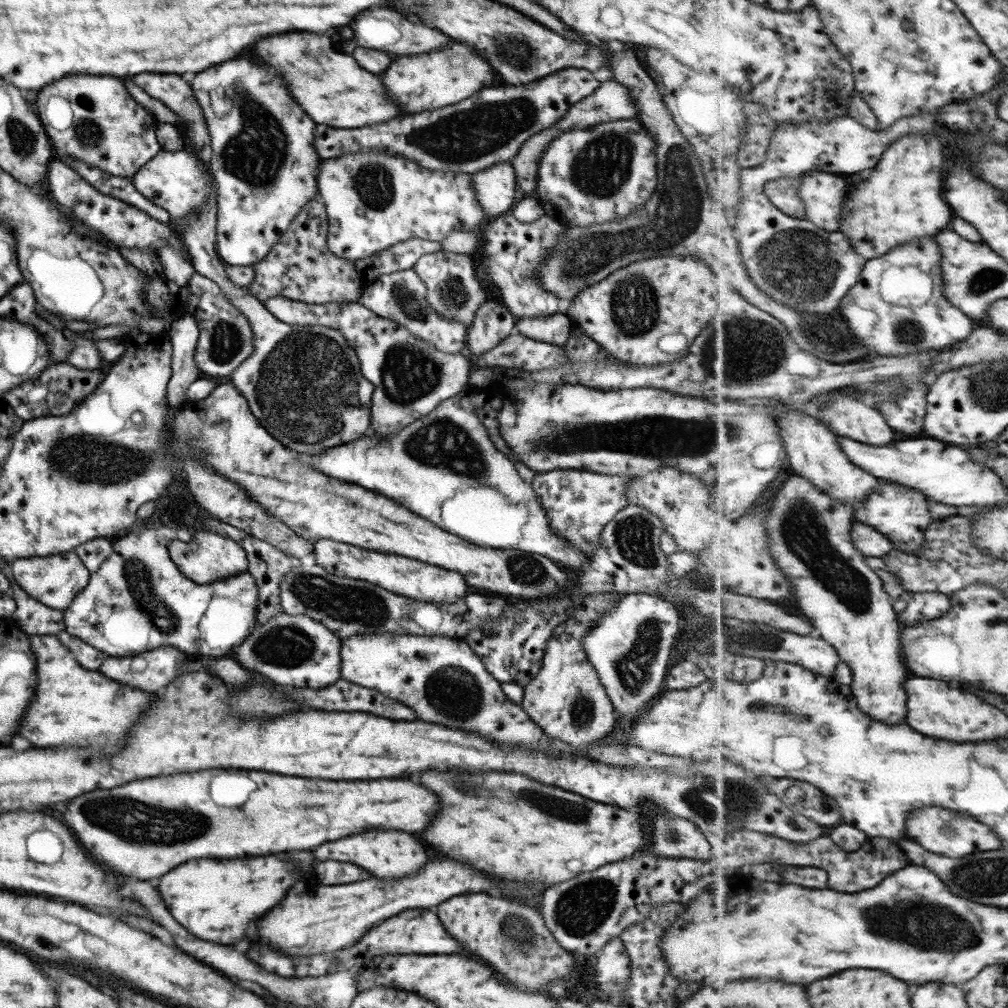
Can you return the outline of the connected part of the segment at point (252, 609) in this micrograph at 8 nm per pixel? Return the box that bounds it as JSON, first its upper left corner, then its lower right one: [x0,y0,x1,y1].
[62,524,258,656]

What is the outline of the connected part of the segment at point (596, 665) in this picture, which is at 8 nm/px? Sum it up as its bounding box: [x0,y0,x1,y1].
[582,593,678,721]

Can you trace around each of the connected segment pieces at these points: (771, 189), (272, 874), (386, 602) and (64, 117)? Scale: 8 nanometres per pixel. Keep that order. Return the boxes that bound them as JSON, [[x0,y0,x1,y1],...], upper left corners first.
[[766,175,806,218],[159,856,297,944],[279,560,510,640],[35,74,162,178]]

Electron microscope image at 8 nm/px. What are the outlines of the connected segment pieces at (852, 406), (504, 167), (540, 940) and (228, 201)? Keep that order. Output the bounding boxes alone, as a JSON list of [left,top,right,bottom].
[[819,394,895,446],[469,162,515,216],[437,894,576,993],[191,58,321,266]]

